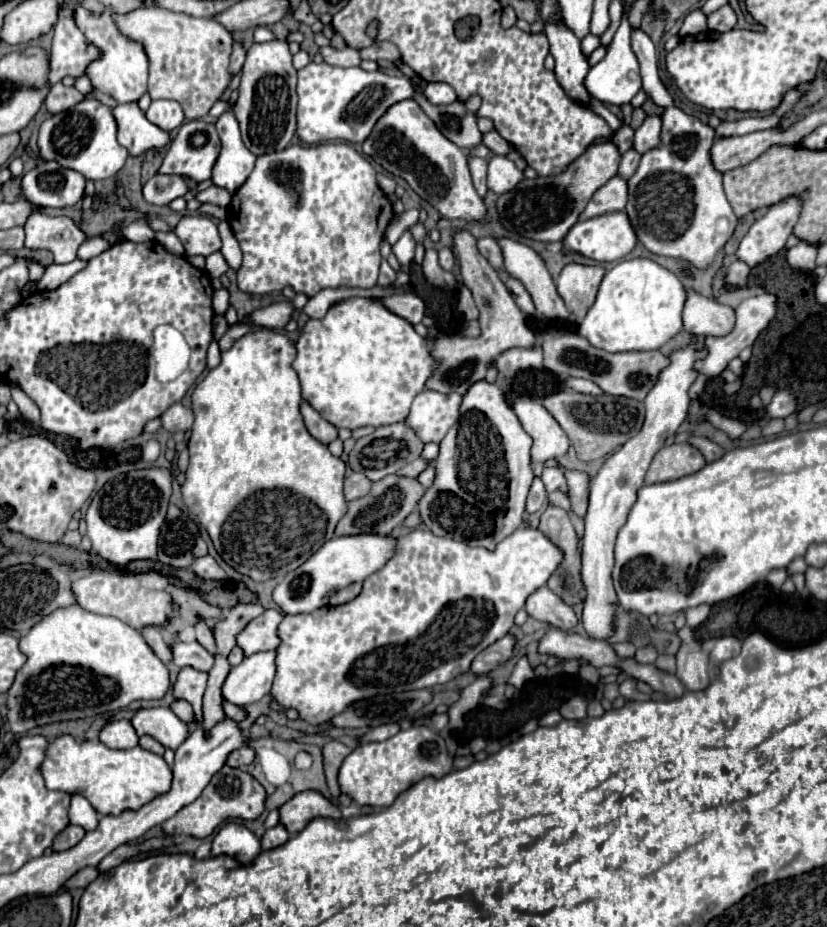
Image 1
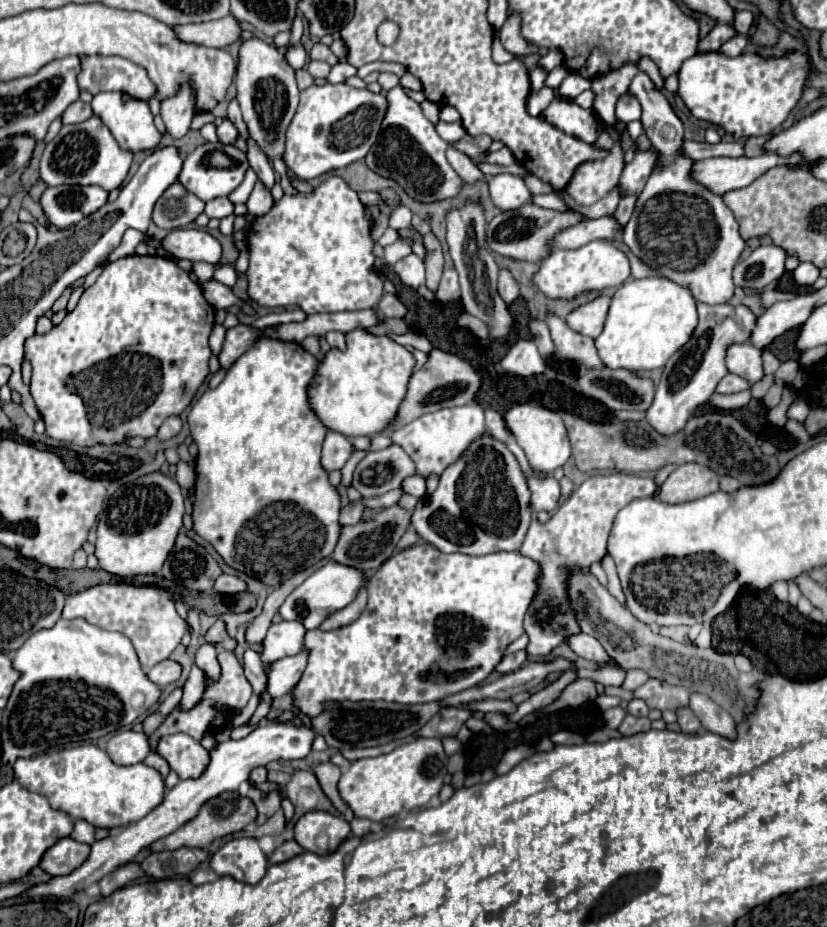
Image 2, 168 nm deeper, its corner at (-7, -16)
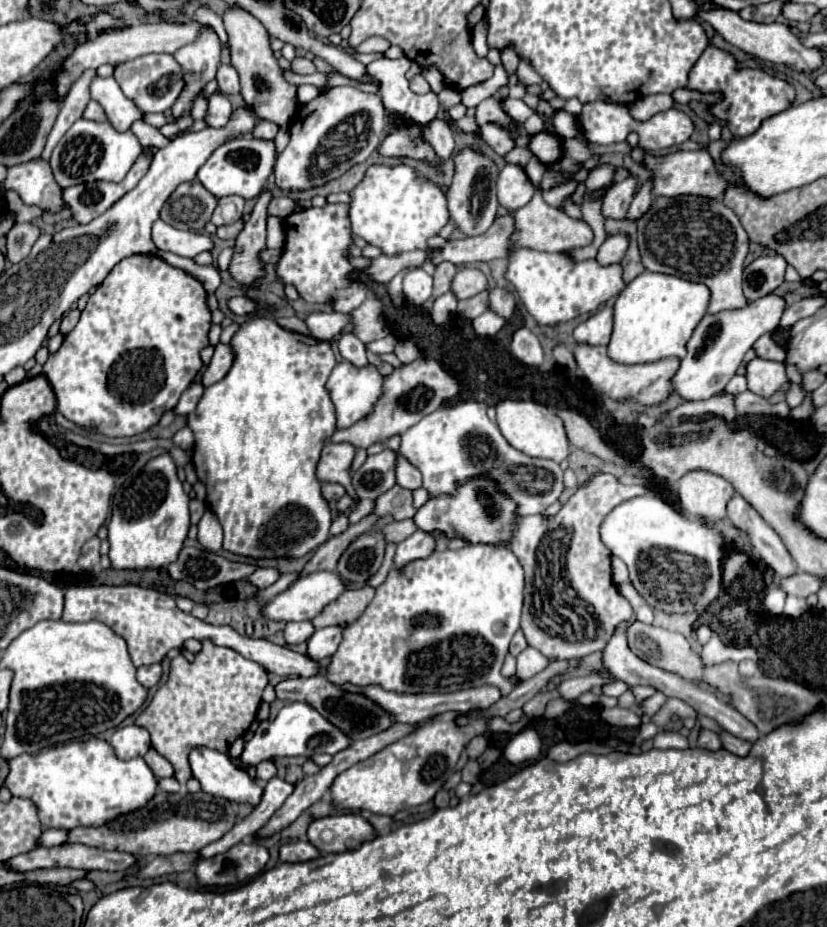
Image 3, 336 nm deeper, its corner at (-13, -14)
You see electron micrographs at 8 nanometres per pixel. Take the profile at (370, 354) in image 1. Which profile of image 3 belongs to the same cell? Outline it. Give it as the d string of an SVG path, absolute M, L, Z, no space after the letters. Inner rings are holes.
M339 362L331 376L329 376L329 382L327 382L327 388L329 388L329 394L331 394L331 400L337 408L337 428L349 428L353 426L355 422L367 418L373 414L375 410L375 404L377 400L381 398L381 390L383 390L383 382L385 382L385 376L381 374L381 370L373 364L367 364L363 368L357 368L353 366L351 362Z

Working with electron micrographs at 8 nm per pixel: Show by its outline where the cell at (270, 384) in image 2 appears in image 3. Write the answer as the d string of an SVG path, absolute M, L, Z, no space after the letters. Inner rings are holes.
M253 318L245 324L241 324L237 334L231 338L231 346L235 350L235 362L233 362L229 374L223 380L219 380L217 384L205 388L205 394L203 394L201 402L187 416L189 428L195 434L195 448L193 448L195 472L197 472L197 478L207 488L209 510L219 518L219 524L223 526L223 532L225 532L223 548L225 550L229 550L233 554L239 554L239 556L245 556L245 558L255 558L255 560L261 560L261 558L267 558L267 560L273 560L273 558L297 560L297 558L303 558L305 554L309 554L311 550L319 548L321 544L325 544L331 538L329 528L331 528L331 522L333 522L333 514L331 514L329 502L321 494L321 480L317 478L317 464L319 464L319 456L321 456L321 450L323 450L325 442L331 440L333 432L337 430L337 426L335 426L335 422L337 422L335 406L333 406L333 400L331 400L329 390L327 390L327 378L329 378L329 374L335 366L335 354L333 354L333 350L327 342L317 340L313 336L289 332L289 330L281 328L273 318Z

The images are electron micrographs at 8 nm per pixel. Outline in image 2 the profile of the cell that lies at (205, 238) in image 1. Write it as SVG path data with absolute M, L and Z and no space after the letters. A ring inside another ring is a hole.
M197 228L173 230L161 240L161 246L173 256L191 262L217 264L221 258L221 244L207 230Z

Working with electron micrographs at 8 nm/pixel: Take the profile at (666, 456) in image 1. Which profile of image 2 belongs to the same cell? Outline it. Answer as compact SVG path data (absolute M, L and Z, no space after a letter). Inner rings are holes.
M701 464L677 466L669 478L659 486L657 496L667 504L683 504L699 500L719 490L719 476Z

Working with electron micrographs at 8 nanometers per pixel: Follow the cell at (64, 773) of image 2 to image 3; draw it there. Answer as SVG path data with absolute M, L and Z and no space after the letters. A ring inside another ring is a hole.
M101 738L81 741L74 739L57 744L55 748L47 748L39 754L21 754L9 762L9 776L5 780L7 788L13 796L31 798L39 806L39 818L45 828L77 828L77 826L103 826L115 820L121 814L135 812L155 796L157 792L157 778L147 766L143 758L133 760L119 760L109 746L109 742Z

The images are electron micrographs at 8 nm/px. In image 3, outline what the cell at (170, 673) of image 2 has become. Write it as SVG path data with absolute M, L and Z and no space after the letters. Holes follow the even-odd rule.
M155 664L155 666L141 666L141 668L137 668L137 678L139 678L139 682L141 682L143 686L147 686L147 688L159 684L161 676L163 676L163 668L161 668L161 664Z

